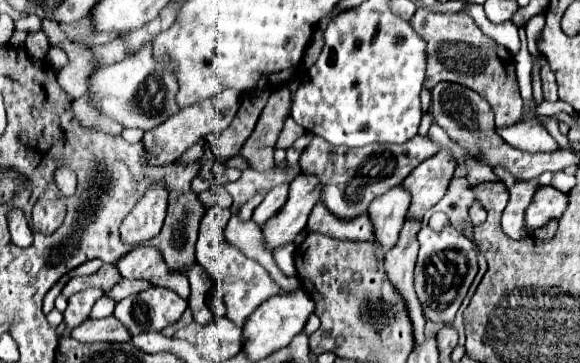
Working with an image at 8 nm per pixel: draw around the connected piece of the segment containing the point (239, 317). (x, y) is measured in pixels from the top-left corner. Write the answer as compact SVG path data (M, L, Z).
M218 206L206 210L204 248L196 248L196 262L214 278L216 285L222 285L222 292L224 292L222 302L226 306L226 316L234 324L242 326L244 320L248 318L248 314L252 314L264 300L278 294L278 286L272 282L272 278L268 276L268 272L264 272L264 268L260 264L246 258L240 250L236 250L234 246L230 246L226 242L224 226L226 226L228 218L230 218L230 210L224 210Z

